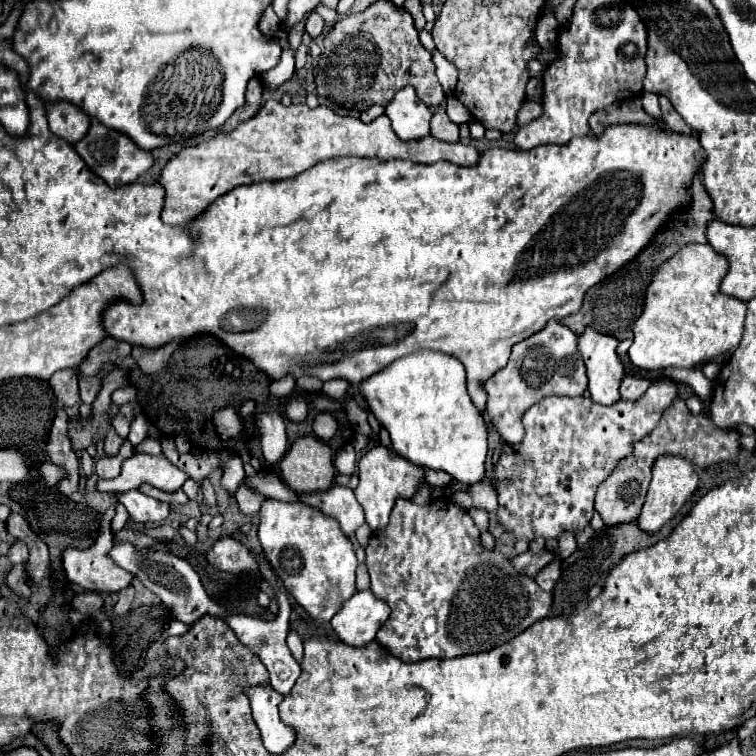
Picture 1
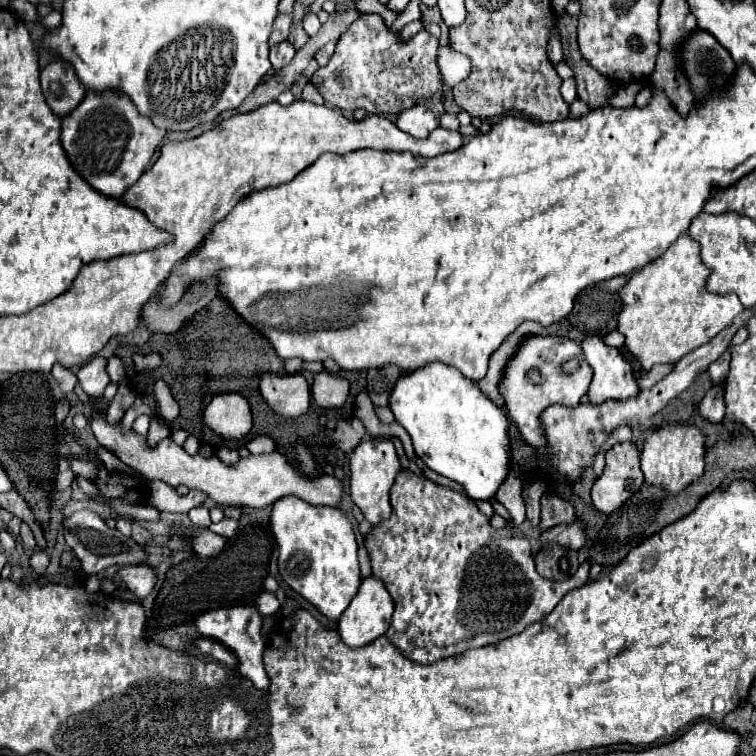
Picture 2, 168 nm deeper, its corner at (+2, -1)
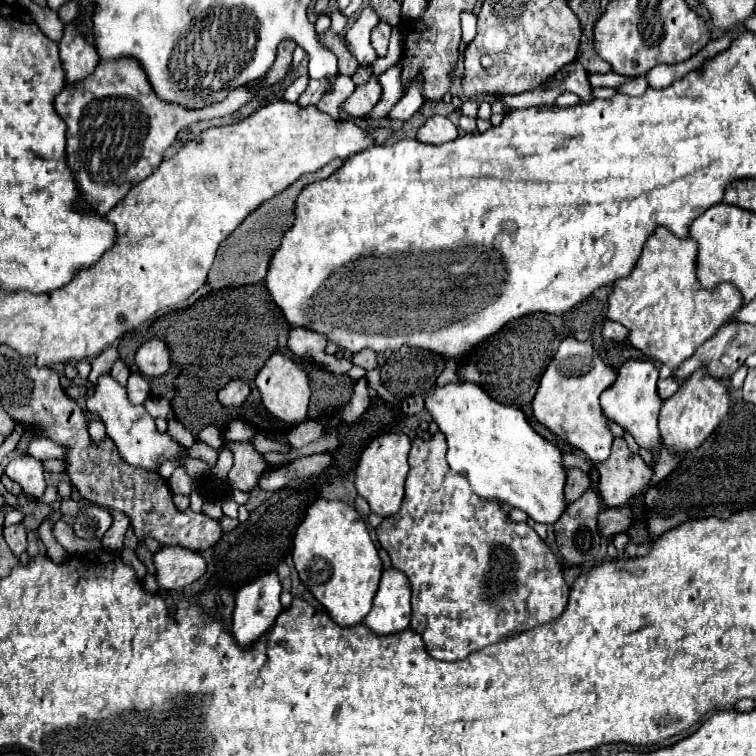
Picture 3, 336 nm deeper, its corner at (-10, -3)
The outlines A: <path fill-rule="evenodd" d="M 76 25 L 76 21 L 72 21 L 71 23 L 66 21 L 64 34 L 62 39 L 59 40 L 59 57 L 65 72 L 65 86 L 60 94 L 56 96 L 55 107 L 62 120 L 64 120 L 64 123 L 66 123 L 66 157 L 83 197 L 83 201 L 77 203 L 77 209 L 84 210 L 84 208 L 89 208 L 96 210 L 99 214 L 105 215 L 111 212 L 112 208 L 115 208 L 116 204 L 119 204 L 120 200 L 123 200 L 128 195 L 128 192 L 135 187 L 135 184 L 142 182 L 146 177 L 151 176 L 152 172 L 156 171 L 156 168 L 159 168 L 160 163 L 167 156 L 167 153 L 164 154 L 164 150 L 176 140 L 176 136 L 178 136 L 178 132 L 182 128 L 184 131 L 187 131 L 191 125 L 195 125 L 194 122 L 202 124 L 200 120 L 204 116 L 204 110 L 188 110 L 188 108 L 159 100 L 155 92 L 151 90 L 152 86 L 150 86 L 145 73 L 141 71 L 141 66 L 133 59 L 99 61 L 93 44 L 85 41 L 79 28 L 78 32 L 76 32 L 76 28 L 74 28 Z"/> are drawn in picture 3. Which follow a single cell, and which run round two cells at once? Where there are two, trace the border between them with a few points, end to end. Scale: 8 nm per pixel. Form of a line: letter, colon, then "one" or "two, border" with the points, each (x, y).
A: two, border (99, 61), (91, 74), (85, 79), (77, 83), (65, 85)

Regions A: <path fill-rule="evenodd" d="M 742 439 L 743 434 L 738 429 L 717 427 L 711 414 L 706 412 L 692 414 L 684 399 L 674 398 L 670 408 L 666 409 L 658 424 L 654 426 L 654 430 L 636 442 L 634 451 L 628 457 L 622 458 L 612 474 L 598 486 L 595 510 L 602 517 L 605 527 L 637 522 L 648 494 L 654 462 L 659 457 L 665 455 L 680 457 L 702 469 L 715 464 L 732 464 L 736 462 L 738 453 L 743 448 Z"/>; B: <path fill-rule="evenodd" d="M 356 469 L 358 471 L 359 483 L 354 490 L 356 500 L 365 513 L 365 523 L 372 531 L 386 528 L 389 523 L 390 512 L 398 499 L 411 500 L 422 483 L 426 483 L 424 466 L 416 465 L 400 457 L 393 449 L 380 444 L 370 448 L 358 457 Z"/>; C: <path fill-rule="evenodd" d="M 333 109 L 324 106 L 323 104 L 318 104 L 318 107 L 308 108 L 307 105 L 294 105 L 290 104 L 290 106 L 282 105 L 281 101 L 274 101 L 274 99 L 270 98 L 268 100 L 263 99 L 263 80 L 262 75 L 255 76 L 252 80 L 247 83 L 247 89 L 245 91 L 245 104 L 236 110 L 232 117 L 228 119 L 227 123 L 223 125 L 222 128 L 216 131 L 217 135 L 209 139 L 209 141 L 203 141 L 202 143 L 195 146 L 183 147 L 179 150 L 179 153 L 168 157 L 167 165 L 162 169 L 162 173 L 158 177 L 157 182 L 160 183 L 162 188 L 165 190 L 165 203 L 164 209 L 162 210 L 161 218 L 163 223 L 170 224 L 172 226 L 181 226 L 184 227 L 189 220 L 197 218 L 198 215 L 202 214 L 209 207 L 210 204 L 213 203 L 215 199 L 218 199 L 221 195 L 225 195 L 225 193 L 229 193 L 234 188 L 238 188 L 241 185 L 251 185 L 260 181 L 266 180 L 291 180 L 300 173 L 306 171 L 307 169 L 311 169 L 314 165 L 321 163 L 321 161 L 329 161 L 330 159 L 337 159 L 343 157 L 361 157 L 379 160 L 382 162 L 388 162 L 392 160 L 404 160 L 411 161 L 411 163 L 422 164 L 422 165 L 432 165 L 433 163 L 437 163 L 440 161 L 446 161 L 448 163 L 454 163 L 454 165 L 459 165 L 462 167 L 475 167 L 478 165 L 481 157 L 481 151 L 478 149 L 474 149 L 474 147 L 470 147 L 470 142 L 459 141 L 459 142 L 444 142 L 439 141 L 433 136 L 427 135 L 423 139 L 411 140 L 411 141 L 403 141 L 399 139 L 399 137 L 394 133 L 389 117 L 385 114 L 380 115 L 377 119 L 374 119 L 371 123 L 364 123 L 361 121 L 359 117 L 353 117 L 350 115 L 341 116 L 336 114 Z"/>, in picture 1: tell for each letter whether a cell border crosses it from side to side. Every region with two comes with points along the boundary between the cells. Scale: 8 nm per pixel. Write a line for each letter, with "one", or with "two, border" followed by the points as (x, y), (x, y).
A: one
B: one
C: two, border (264, 100), (249, 119), (240, 122), (230, 132), (217, 134)

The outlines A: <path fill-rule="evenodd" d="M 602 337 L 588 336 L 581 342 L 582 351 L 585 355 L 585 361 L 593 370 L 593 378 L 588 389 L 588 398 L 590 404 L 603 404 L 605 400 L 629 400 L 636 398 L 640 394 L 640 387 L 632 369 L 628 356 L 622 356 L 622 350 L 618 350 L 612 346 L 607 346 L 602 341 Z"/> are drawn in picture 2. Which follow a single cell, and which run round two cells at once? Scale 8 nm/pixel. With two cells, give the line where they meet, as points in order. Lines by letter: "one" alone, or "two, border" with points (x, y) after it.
A: one

